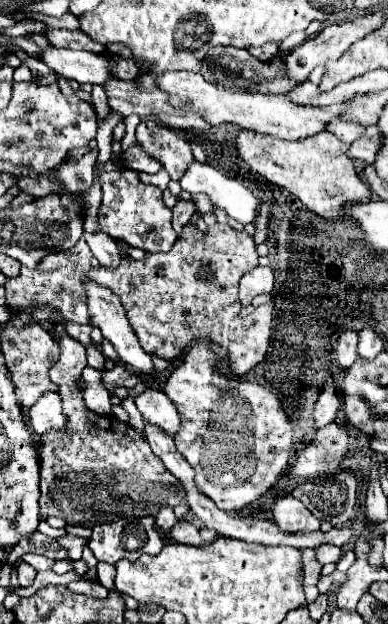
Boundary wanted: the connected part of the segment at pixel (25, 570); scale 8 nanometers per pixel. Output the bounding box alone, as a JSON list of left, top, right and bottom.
[16,562,36,586]

